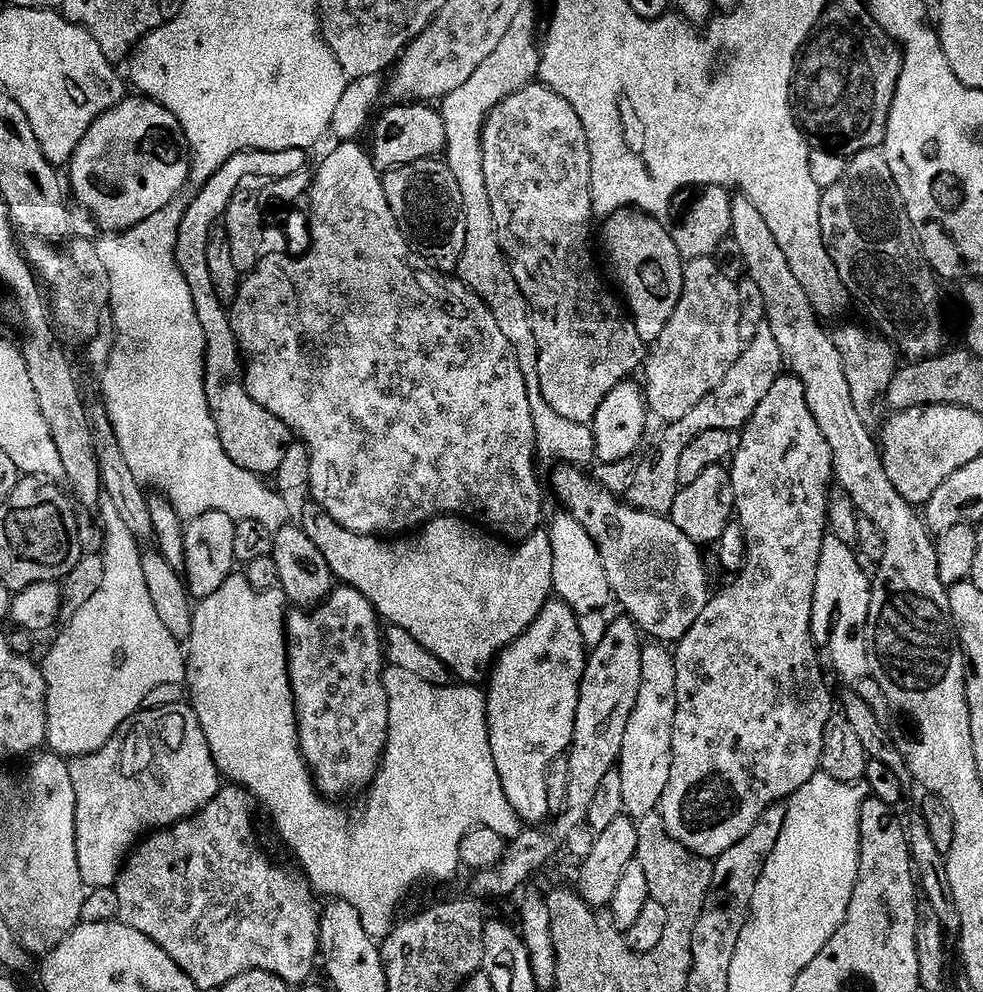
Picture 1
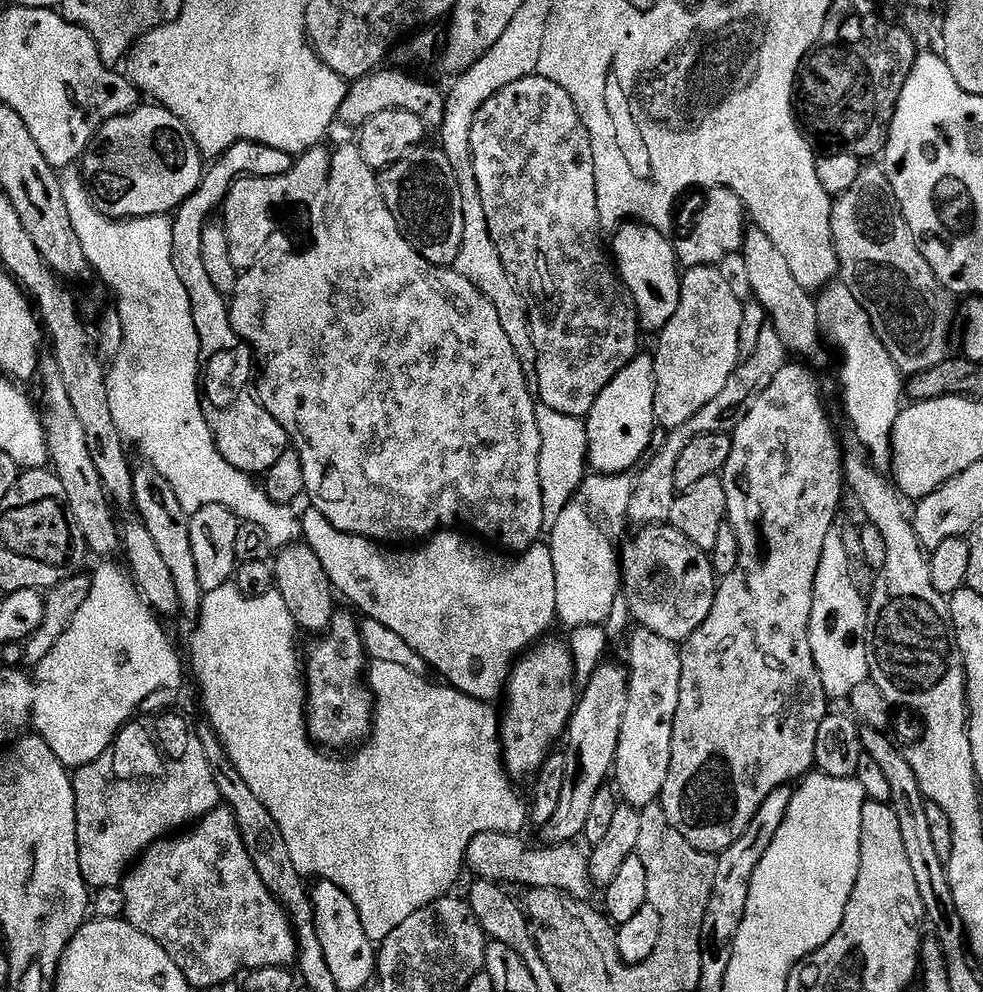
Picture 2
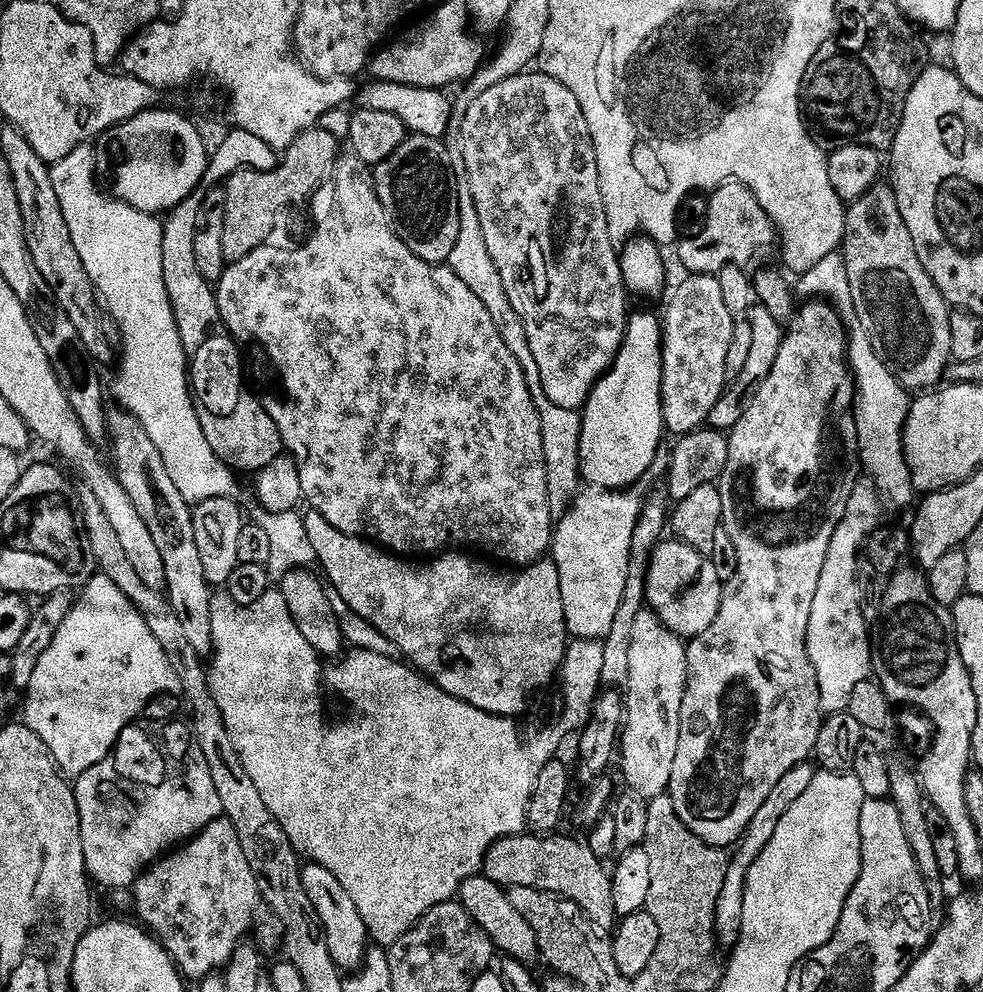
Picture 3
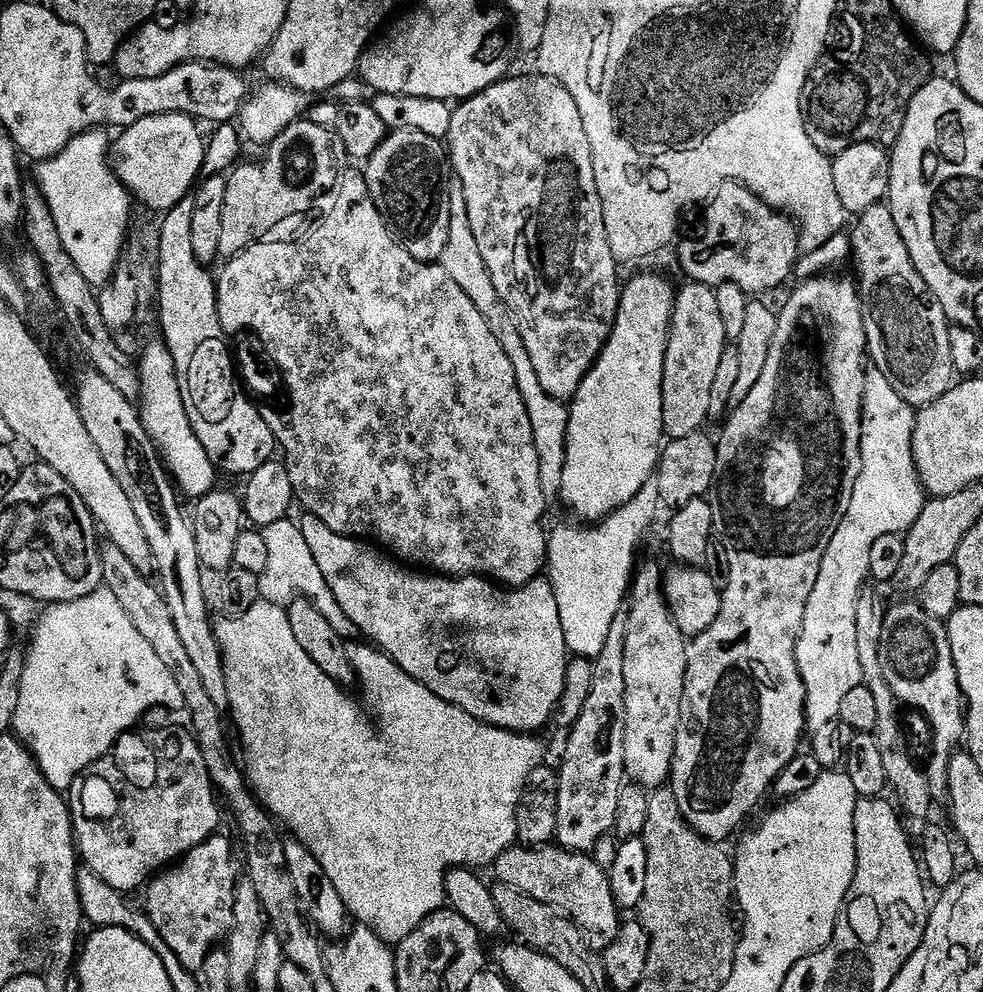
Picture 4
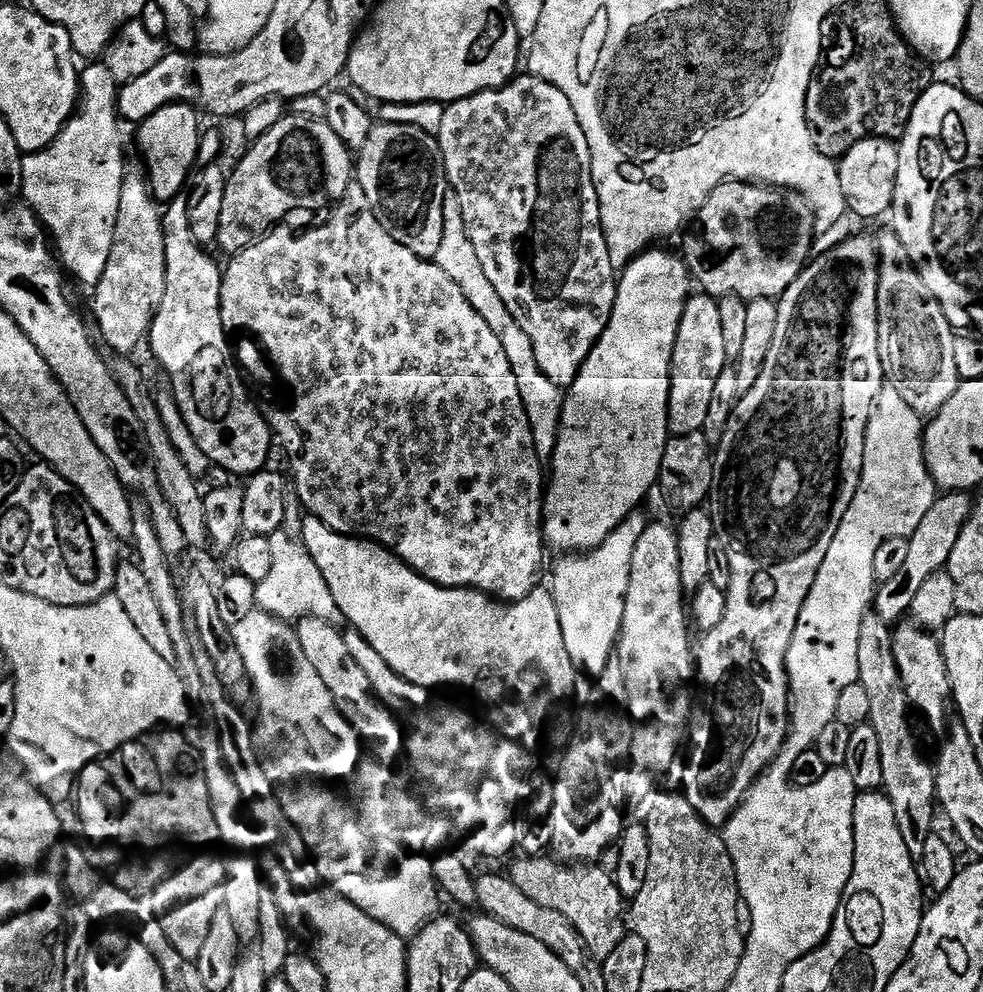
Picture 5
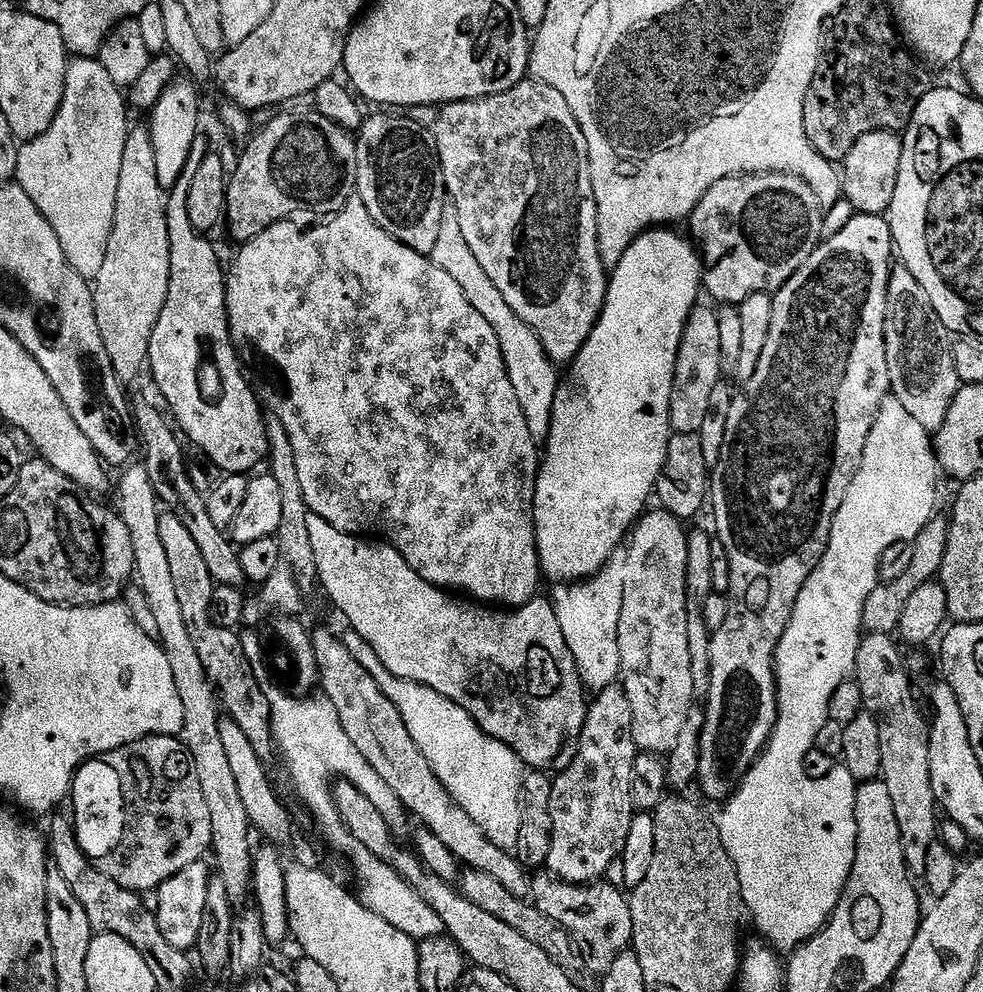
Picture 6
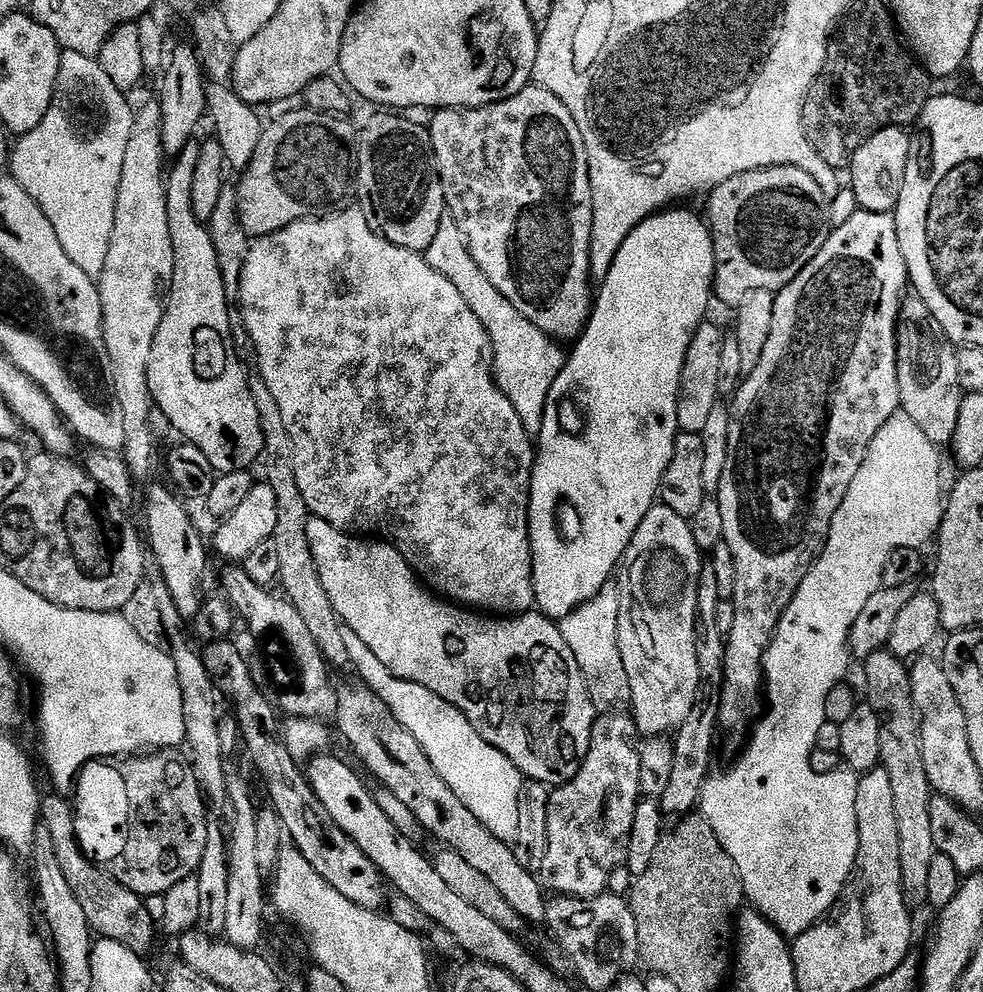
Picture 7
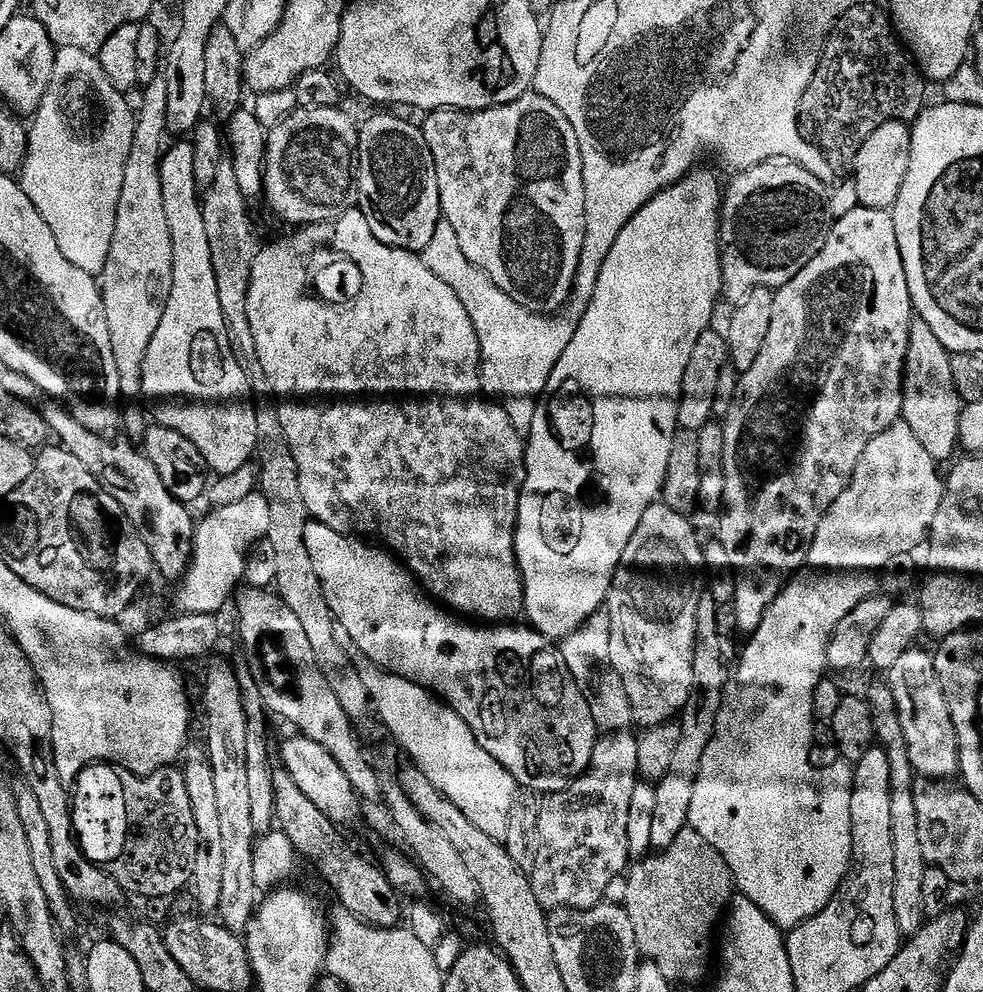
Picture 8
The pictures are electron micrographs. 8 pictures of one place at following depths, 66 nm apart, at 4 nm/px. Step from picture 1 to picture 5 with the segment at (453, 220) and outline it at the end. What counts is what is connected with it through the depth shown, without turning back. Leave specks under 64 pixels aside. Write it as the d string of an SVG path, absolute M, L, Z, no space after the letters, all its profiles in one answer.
M373 123L366 146L354 160L354 180L366 190L366 198L382 226L406 250L424 260L432 260L442 243L444 199L448 193L448 175L440 153L440 142L418 125Z

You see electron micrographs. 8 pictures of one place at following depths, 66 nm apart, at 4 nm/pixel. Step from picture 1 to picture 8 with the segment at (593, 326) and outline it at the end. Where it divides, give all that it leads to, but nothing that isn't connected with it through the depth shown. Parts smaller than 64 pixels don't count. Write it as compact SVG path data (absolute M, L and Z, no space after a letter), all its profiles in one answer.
M525 94L514 102L483 108L477 112L462 112L455 108L440 108L437 112L429 112L423 117L424 137L430 146L430 154L434 154L434 166L438 174L438 194L442 219L454 226L454 234L458 234L458 246L462 246L462 254L474 262L494 283L514 302L526 306L529 312L555 314L568 303L572 290L576 286L576 271L582 254L584 239L588 233L588 211L586 210L586 186L582 178L582 150L578 146L578 134L574 134L574 126L570 126L566 114L550 102L550 98L539 94Z

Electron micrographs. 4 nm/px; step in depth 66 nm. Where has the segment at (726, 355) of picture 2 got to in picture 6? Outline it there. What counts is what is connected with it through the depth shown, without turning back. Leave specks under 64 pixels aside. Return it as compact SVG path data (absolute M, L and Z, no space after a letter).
M704 306L697 307L684 332L684 341L676 363L670 410L673 433L698 434L702 430L702 424L708 420L710 398L713 397L714 388L722 381L721 366L721 331L718 315Z

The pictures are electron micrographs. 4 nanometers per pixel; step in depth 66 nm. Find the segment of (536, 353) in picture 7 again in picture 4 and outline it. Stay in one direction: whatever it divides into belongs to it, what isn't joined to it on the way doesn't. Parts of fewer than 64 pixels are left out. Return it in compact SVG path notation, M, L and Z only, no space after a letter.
M459 190L453 191L450 202L450 238L446 238L446 250L442 250L438 261L441 268L466 290L466 298L478 306L478 314L486 318L486 326L494 330L494 338L502 342L502 350L506 350L506 358L514 366L514 378L518 378L518 390L522 390L522 398L526 402L526 410L530 414L530 426L534 426L534 446L538 450L538 462L542 474L542 494L545 501L556 502L562 490L562 466L566 466L566 430L568 429L568 408L565 401L555 400L546 390L542 390L542 382L538 382L538 374L534 374L534 366L530 362L530 354L526 354L526 342L522 342L522 334L512 317L512 311L498 298L498 290L494 290L494 278L490 278L490 270L486 270L486 261L478 250L478 242L474 239L474 230L470 230L470 217L466 214L466 198Z

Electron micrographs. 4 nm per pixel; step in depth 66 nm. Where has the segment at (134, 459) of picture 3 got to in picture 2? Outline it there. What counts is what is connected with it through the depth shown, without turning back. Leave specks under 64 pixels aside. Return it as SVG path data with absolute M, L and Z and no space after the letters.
M140 462L133 467L134 476L134 500L135 509L140 510L139 519L150 530L150 538L154 538L158 545L158 551L162 554L170 570L170 575L174 578L175 586L178 589L178 602L180 612L183 615L199 617L200 604L204 601L204 591L202 582L198 582L198 569L194 562L194 549L190 546L190 516L182 510L182 502L178 502L178 494L158 474L158 470L147 462Z

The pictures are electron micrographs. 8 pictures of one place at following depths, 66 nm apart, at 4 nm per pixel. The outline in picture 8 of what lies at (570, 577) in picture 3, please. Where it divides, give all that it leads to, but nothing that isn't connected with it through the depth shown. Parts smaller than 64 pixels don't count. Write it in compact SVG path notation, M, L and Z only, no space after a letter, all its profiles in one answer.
M601 610L595 616L589 616L577 632L563 640L559 649L566 658L566 666L570 666L574 682L578 682L582 694L588 699L597 729L605 733L631 729L634 721L630 698L622 678L612 669L610 662L610 618L607 611Z

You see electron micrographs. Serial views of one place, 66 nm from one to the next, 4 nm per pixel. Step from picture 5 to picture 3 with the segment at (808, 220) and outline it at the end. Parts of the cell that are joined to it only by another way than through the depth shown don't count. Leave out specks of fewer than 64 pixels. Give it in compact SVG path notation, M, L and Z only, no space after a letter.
M729 182L720 185L711 196L712 201L708 204L708 217L704 220L704 229L689 240L679 241L680 264L685 268L685 273L710 276L720 273L724 267L731 264L747 269L748 264L762 259L771 248L777 247L776 227L773 226L766 210L762 210L758 198L754 198L754 194L747 186Z

